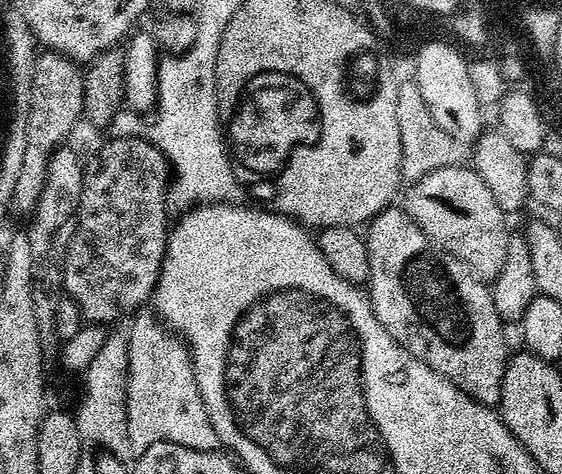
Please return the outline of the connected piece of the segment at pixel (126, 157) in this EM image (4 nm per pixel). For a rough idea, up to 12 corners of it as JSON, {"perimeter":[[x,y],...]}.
{"perimeter":[[110,138],[84,166],[64,265],[82,318],[152,298],[171,164]]}

